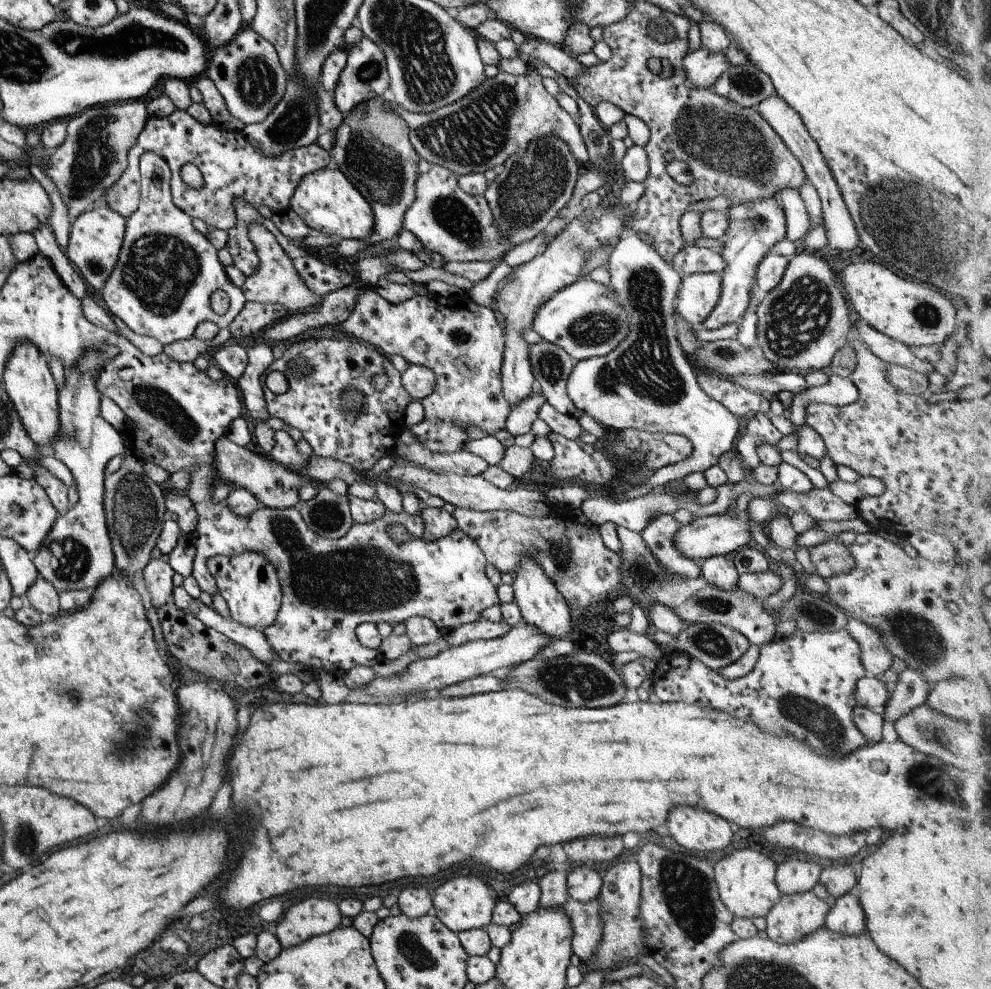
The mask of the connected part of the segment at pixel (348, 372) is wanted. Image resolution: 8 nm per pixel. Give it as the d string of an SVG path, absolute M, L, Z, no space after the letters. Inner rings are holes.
M343 337L341 338L341 340L339 340L339 338L337 338L337 340L335 340L335 338L319 338L306 339L295 342L282 352L282 356L280 358L274 358L272 360L271 368L265 369L260 379L262 382L262 393L264 396L267 412L269 413L269 417L277 417L279 418L279 420L283 420L284 429L286 430L289 428L297 428L297 430L301 432L302 438L307 441L309 446L312 448L312 454L316 457L333 457L337 461L346 462L353 468L362 471L370 470L373 464L375 464L375 462L379 460L379 458L386 455L391 456L393 454L393 451L395 450L395 446L397 444L397 436L401 434L401 430L405 426L403 424L403 412L407 404L413 401L413 399L407 394L407 391L402 387L402 384L400 383L400 374L395 368L393 368L391 363L389 362L389 358L380 350L372 347L369 343L351 339L349 337ZM271 369L277 370L277 372L282 372L286 378L286 381L288 382L288 387L283 394L276 395L274 393L271 393L271 391L269 391L269 389L267 389L267 387L265 387L265 385L263 384L265 376L271 371ZM373 374L380 374L386 377L387 384L385 385L385 388L383 388L383 390L377 390L371 384L371 378L373 378ZM345 389L357 389L364 396L361 409L358 409L353 413L351 413L350 411L342 410L342 405L340 404L340 402L342 401L342 394L344 393Z

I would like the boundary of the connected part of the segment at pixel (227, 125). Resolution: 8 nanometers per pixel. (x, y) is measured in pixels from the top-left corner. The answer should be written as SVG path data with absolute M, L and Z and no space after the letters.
M210 78L195 79L192 85L201 93L200 102L209 111L213 124L225 130L241 132L244 124L228 113L223 97L219 94Z

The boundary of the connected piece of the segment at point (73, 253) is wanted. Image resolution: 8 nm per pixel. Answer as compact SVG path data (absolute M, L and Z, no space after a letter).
M101 203L89 211L79 213L68 228L68 243L63 253L81 278L95 290L101 290L103 282L117 262L125 221L124 217Z

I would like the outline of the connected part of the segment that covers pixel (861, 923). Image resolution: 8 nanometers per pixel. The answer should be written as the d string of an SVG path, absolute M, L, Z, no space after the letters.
M855 891L835 899L824 920L825 928L836 933L856 935L866 928L865 917Z

